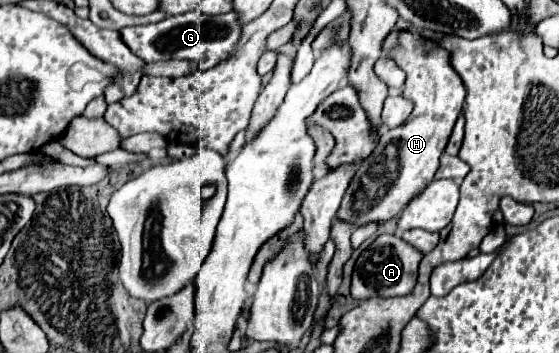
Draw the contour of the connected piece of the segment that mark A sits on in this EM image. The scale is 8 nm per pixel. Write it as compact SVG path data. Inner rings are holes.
M378 236L370 248L366 248L354 268L352 274L352 296L356 300L368 300L374 296L404 296L408 294L418 278L418 264L422 260L422 252L404 242L398 236Z

